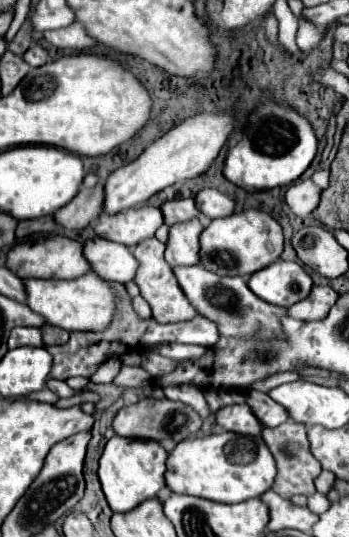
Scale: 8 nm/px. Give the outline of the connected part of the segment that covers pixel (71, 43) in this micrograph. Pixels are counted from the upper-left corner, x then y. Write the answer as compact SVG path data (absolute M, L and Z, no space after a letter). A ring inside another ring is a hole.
M78 21L68 25L68 27L56 29L56 31L46 31L44 37L48 43L52 43L58 49L84 51L84 49L92 49L96 45L96 41L86 33L82 23L78 23Z

